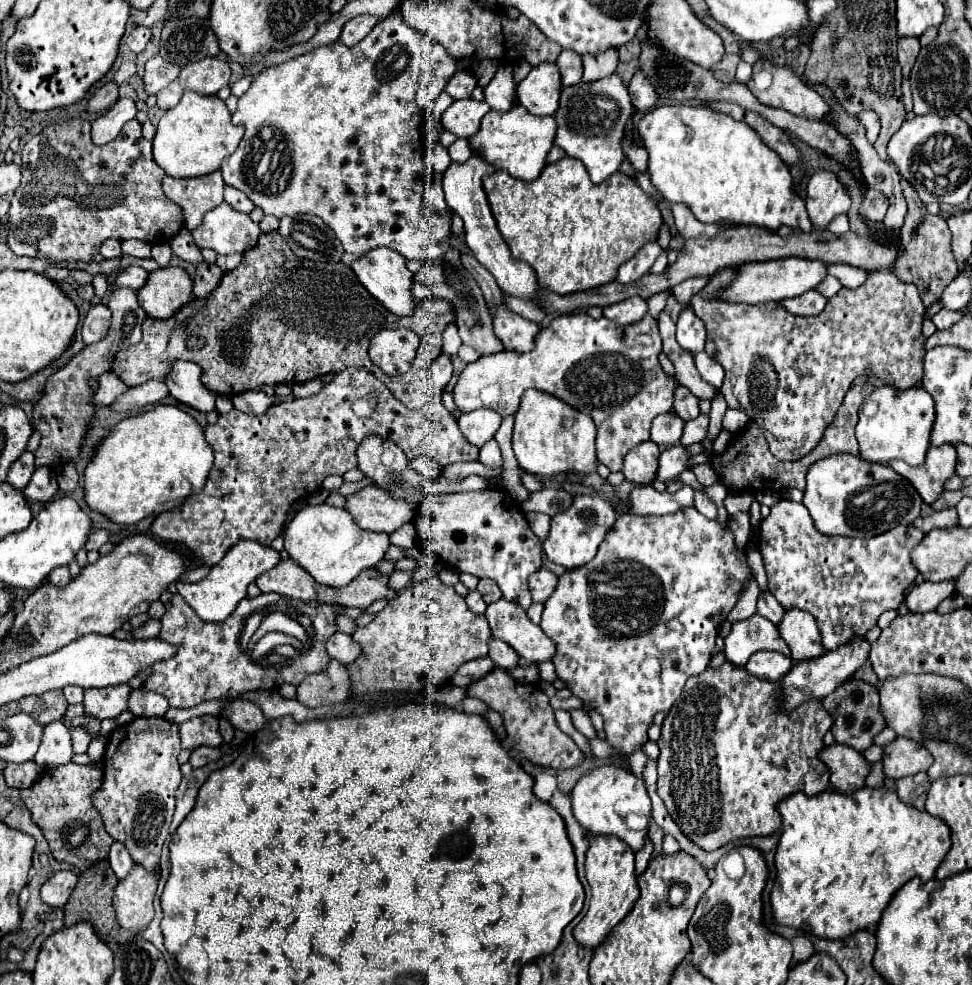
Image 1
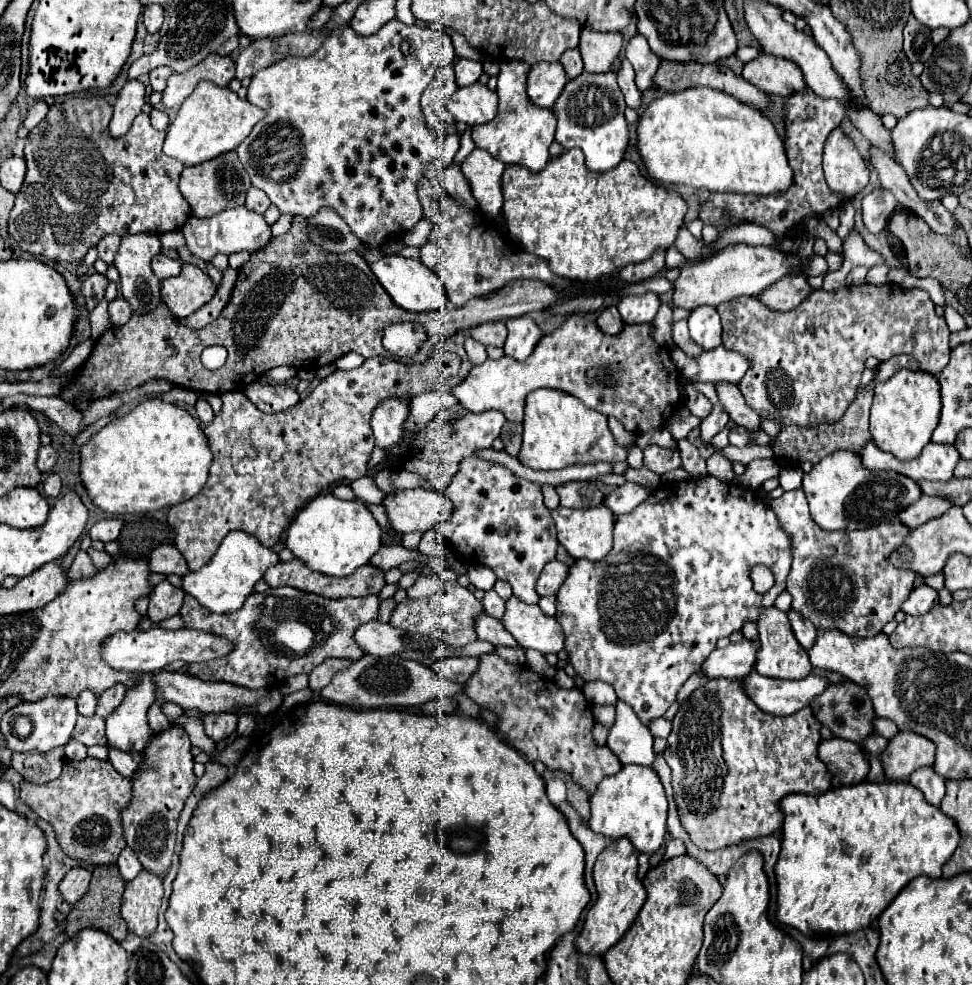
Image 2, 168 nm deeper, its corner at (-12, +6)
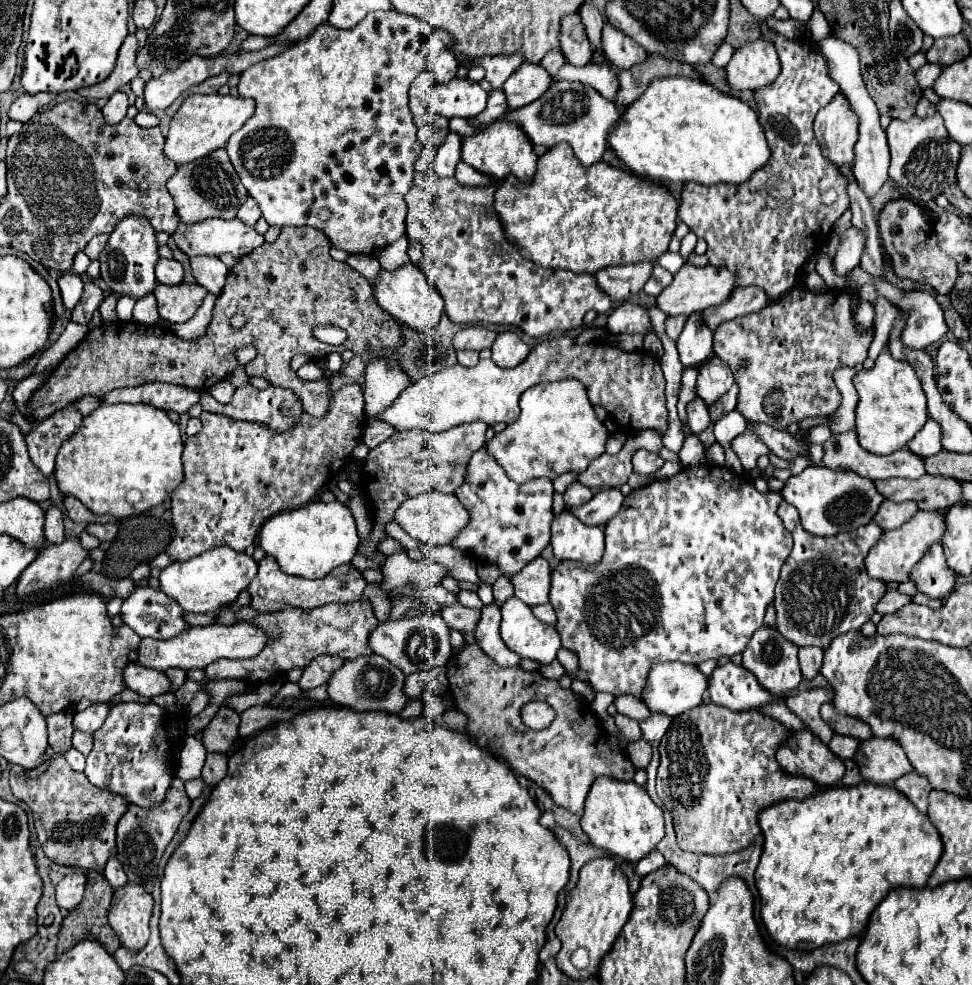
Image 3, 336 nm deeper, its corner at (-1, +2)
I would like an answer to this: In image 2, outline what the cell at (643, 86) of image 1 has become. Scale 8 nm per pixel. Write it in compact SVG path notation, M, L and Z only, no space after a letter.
M636 35L630 39L630 43L624 47L624 55L626 59L634 65L634 71L636 71L636 87L640 91L646 91L652 87L652 77L658 69L658 63L660 63L660 57L656 57L646 39L642 35Z

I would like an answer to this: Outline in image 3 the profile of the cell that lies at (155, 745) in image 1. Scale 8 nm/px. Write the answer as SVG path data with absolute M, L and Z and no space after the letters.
M175 777L171 781L171 787L167 789L165 801L155 807L137 807L131 805L123 819L119 819L117 825L117 859L123 863L123 869L131 883L139 883L145 887L151 887L157 879L157 867L161 861L161 855L169 841L173 839L181 819L189 813L189 797L185 793L183 781Z

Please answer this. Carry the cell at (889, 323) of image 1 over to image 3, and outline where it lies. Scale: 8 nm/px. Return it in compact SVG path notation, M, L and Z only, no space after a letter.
M795 287L763 311L725 321L715 329L713 351L733 371L735 383L739 385L737 411L747 421L785 429L805 417L831 415L841 405L841 393L833 383L833 373L839 367L855 367L857 361L865 361L875 335L857 323L851 297L853 293L849 291L813 293L805 287Z

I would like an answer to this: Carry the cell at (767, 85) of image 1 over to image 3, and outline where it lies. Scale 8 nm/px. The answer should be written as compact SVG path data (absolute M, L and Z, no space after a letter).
M761 37L745 43L733 53L725 71L729 85L737 91L757 91L771 85L781 71L775 41Z

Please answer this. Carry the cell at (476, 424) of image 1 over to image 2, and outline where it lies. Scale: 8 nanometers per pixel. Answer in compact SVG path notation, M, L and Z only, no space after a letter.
M484 411L484 413L466 413L462 417L446 421L444 413L438 413L412 441L412 459L402 461L400 469L418 473L422 477L422 489L440 491L444 493L450 485L450 479L456 475L460 461L464 457L474 455L480 449L492 447L492 441L500 435L502 425L506 423L506 417L502 417L498 411Z

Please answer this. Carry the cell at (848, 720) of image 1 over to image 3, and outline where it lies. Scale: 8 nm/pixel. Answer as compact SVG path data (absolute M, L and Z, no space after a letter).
M815 687L801 693L791 693L787 697L787 707L823 741L829 743L835 735L833 729L825 725L825 721L819 717L819 707L827 701L833 701L835 691L831 687Z

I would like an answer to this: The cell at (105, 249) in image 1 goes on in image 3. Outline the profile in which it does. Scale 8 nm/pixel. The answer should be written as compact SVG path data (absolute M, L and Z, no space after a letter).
M95 235L89 243L87 243L87 247L85 247L85 255L89 257L89 259L97 259L99 255L101 255L101 251L105 249L105 245L107 245L107 235Z

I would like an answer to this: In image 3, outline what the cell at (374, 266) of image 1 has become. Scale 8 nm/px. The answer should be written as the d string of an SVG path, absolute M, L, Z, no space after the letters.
M405 263L401 267L397 267L395 271L387 271L381 269L377 273L377 277L373 279L373 293L377 303L389 313L393 315L399 323L419 329L419 331L429 331L433 329L443 313L443 297L439 295L437 289L431 287L431 283L427 281L425 273L421 271L421 267L413 265L413 263Z

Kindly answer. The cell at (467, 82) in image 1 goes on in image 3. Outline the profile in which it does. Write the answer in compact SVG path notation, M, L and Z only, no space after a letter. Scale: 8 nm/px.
M443 51L435 61L429 61L429 67L431 67L437 83L449 83L451 79L457 77L459 61L455 59L455 55L451 51Z

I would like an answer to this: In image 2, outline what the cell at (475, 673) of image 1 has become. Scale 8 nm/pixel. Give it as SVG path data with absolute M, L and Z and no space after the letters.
M446 657L432 665L434 673L458 685L464 685L470 679L470 675L476 671L476 667L478 667L476 657Z

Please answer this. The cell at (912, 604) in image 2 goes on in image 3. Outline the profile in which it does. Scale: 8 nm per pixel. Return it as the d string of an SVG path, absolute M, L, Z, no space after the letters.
M889 589L889 591L887 591L887 595L883 595L883 599L881 599L881 603L879 603L877 611L879 611L879 613L883 613L883 615L887 615L887 613L895 613L897 609L901 609L901 607L909 605L911 601L913 601L913 599L911 599L909 595L899 593L897 589Z

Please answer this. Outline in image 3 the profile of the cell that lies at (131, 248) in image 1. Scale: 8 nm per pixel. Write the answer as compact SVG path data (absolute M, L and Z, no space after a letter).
M131 215L131 219L123 219L123 223L119 223L119 227L115 227L115 231L109 235L109 241L107 241L103 253L99 255L101 279L119 297L129 295L133 299L141 299L141 297L149 295L157 285L157 277L155 277L157 259L159 259L159 255L157 255L153 227L147 223L147 219L135 219Z

